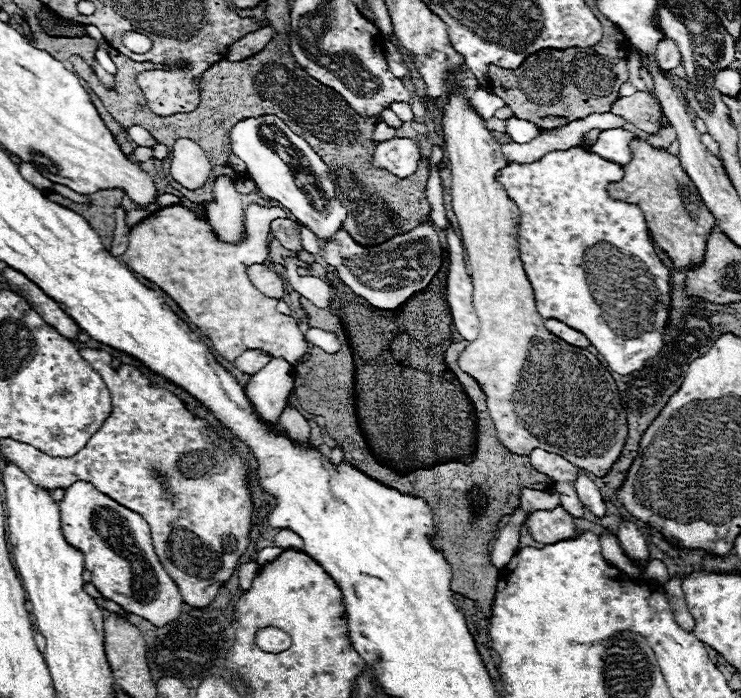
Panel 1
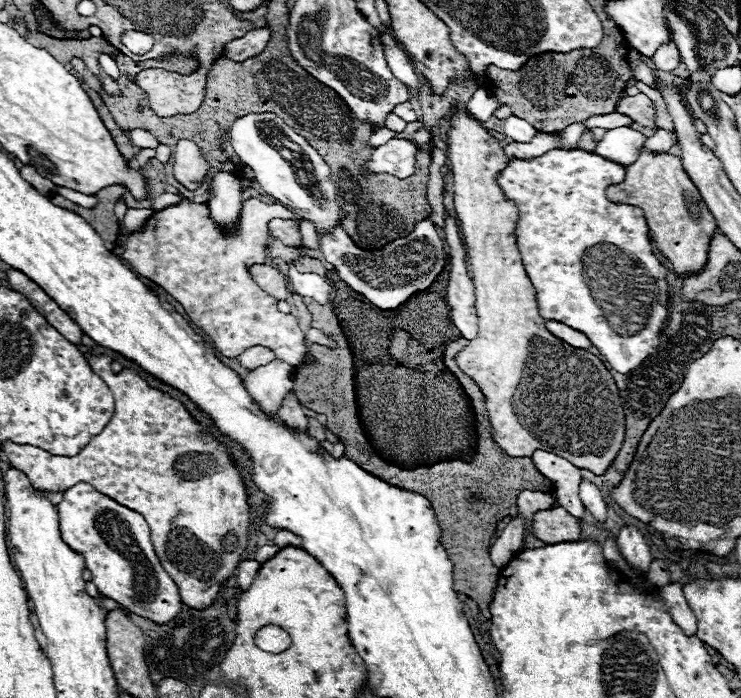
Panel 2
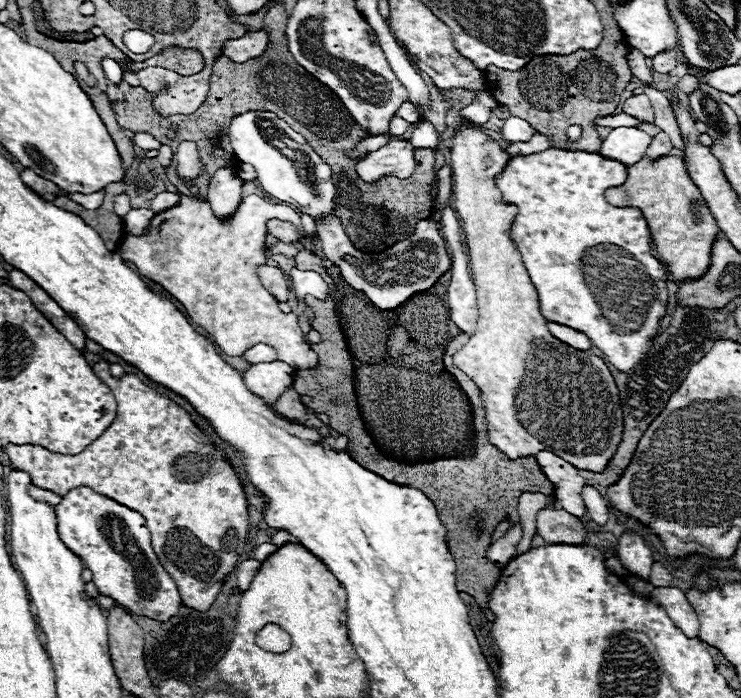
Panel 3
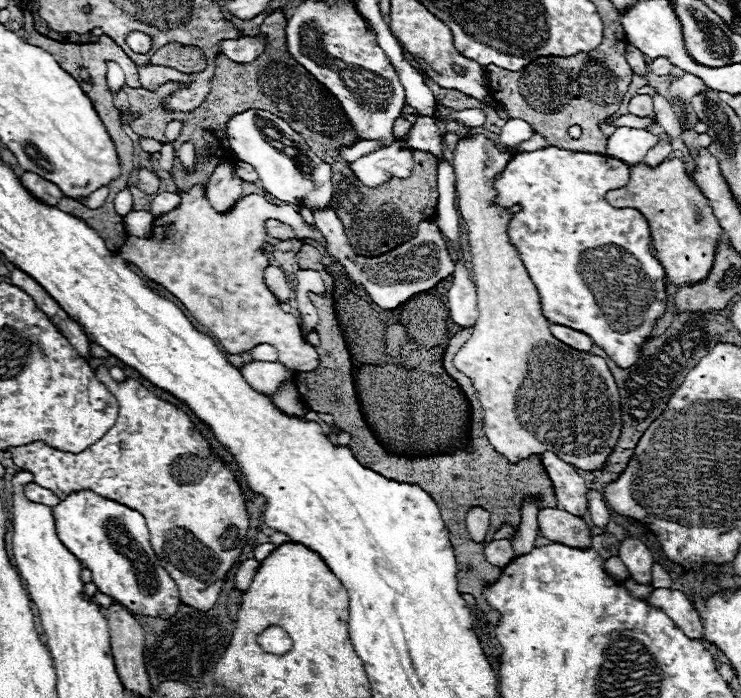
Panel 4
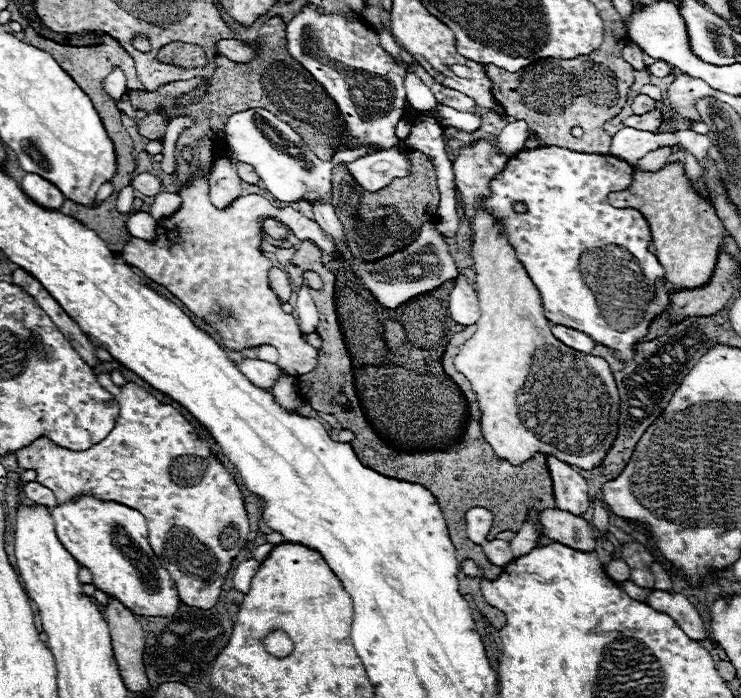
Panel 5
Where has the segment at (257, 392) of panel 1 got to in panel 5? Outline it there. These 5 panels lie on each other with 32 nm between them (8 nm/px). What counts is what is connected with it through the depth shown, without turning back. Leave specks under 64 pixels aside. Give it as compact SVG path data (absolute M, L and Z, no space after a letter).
M242 358L238 362L238 368L240 372L244 372L244 376L248 376L248 380L252 380L252 384L256 384L258 388L268 388L268 390L276 382L276 376L284 374L276 364L254 360L254 358Z

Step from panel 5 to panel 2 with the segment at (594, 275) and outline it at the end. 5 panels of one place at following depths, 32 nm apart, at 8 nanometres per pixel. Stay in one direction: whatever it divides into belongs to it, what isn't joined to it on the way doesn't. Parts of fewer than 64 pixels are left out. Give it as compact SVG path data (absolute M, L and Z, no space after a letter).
M554 148L532 160L510 160L496 178L506 198L520 208L514 236L528 278L536 290L542 318L562 322L586 334L616 372L638 368L656 350L656 344L660 344L660 326L668 316L668 270L652 252L642 210L636 206L614 206L606 200L604 190L624 176L626 170L622 164L594 152Z

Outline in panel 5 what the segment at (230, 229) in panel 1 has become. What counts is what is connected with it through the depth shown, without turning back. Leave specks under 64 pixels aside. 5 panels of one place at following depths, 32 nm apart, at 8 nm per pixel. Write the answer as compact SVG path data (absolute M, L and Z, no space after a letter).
M224 154L214 162L210 174L210 200L216 208L226 208L242 192L242 180L236 174L236 164L238 160L230 154Z

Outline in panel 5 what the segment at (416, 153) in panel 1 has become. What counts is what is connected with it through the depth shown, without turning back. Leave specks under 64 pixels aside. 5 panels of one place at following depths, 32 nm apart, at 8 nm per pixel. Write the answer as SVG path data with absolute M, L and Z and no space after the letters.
M396 146L384 152L372 152L360 156L354 162L346 164L350 176L368 192L378 192L386 188L394 178L408 176L408 150L406 146Z

